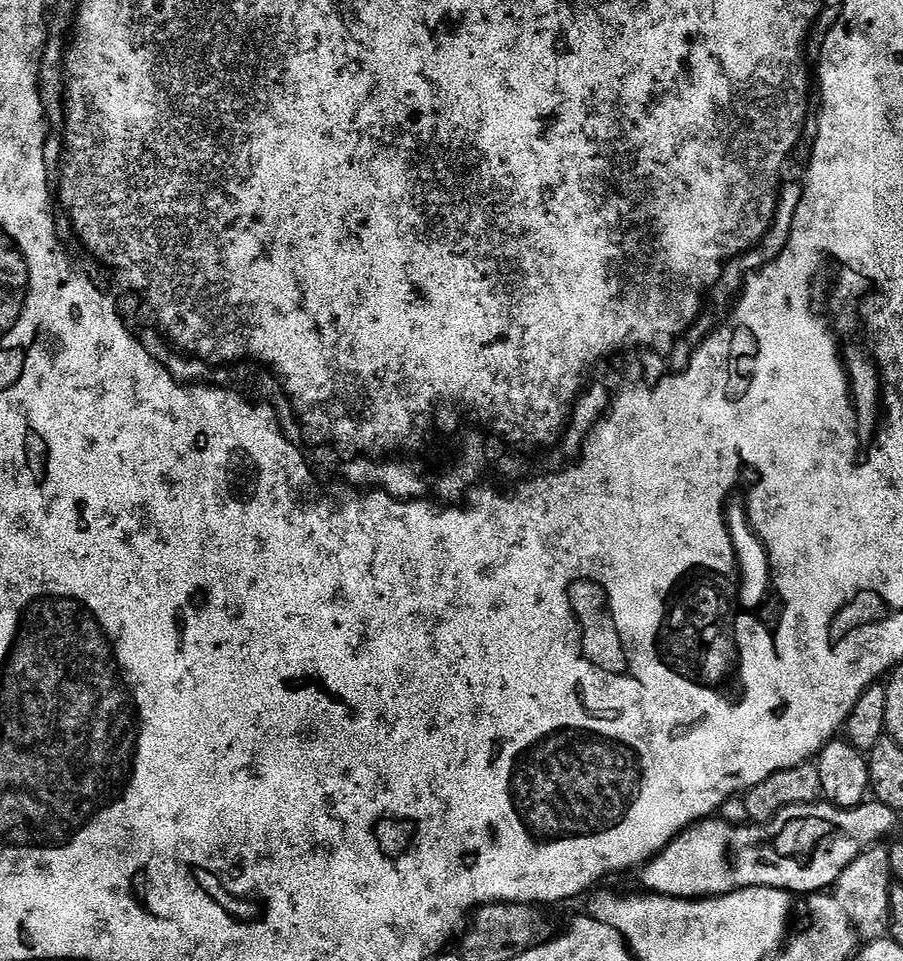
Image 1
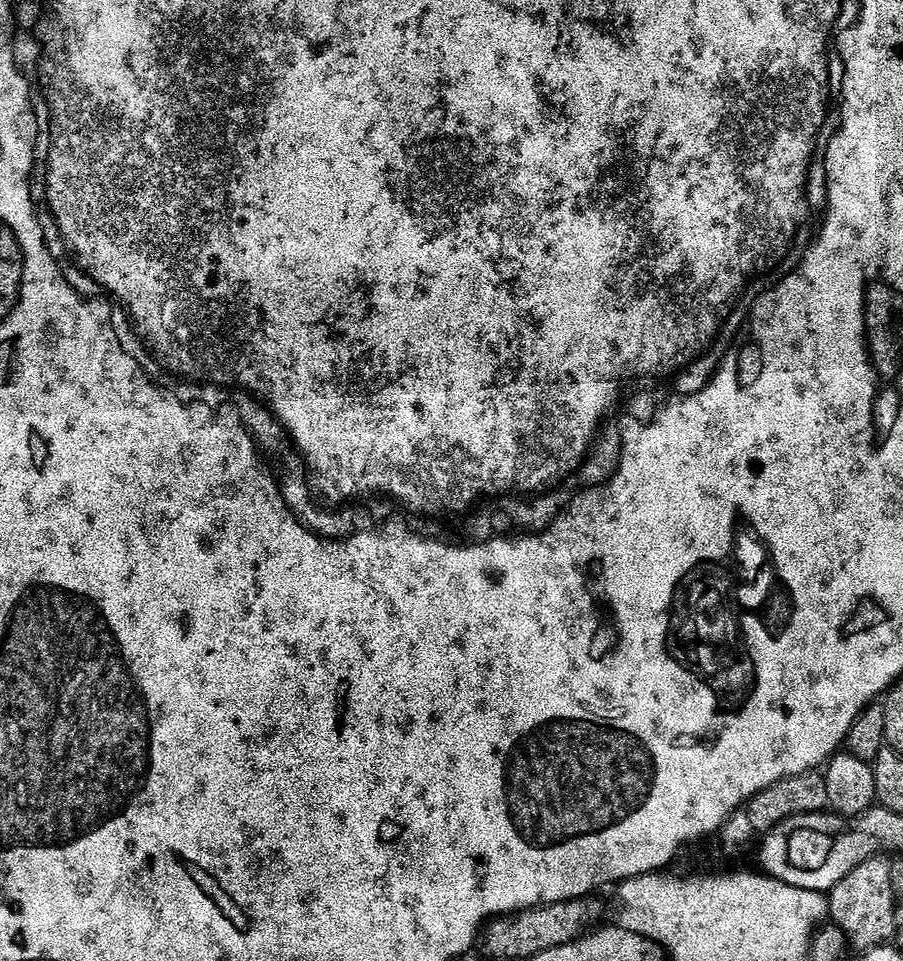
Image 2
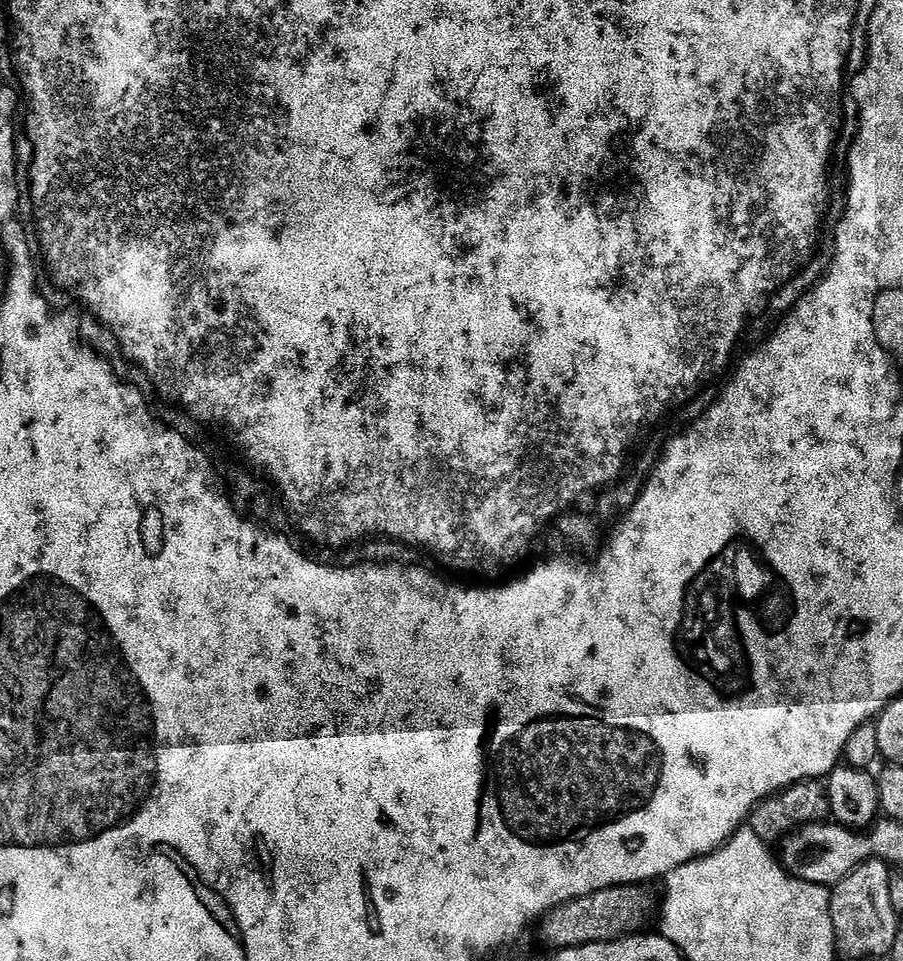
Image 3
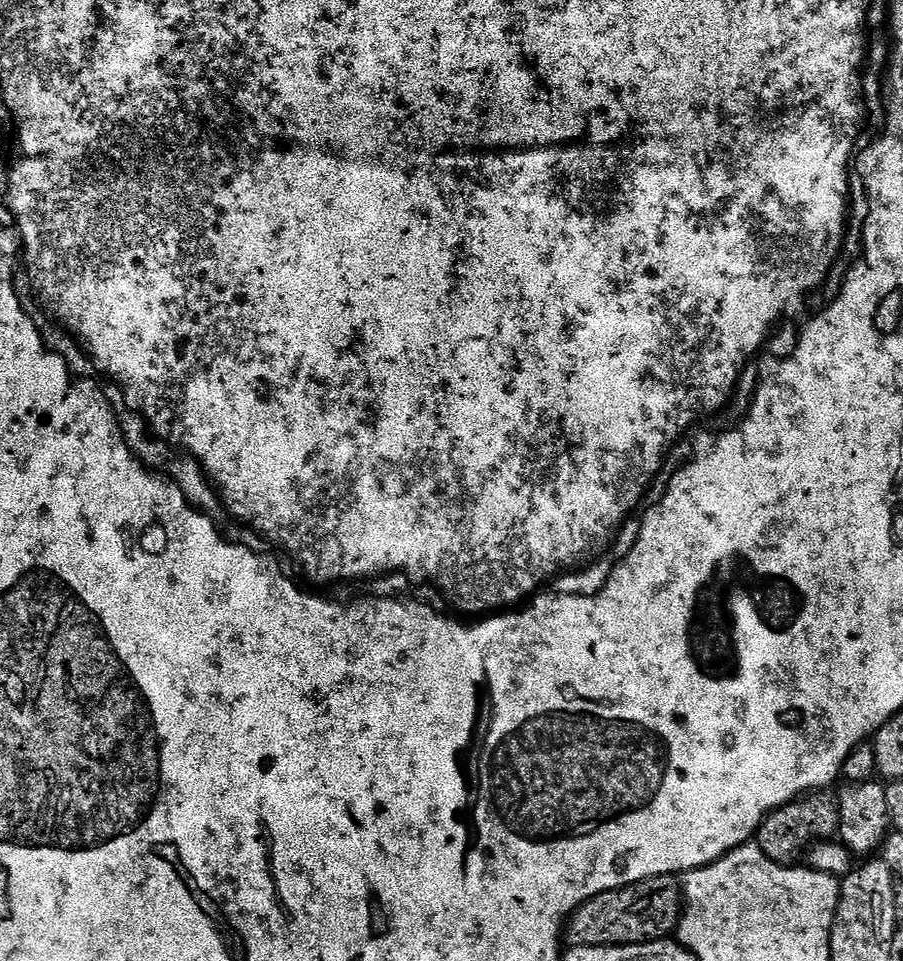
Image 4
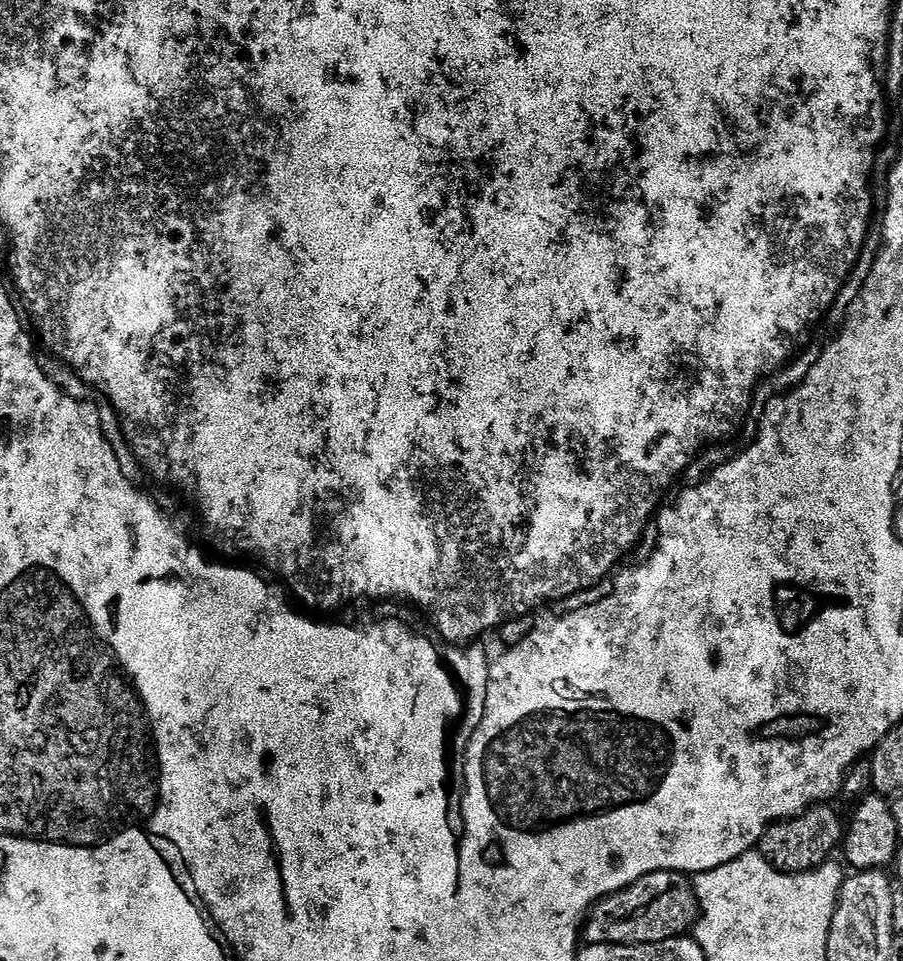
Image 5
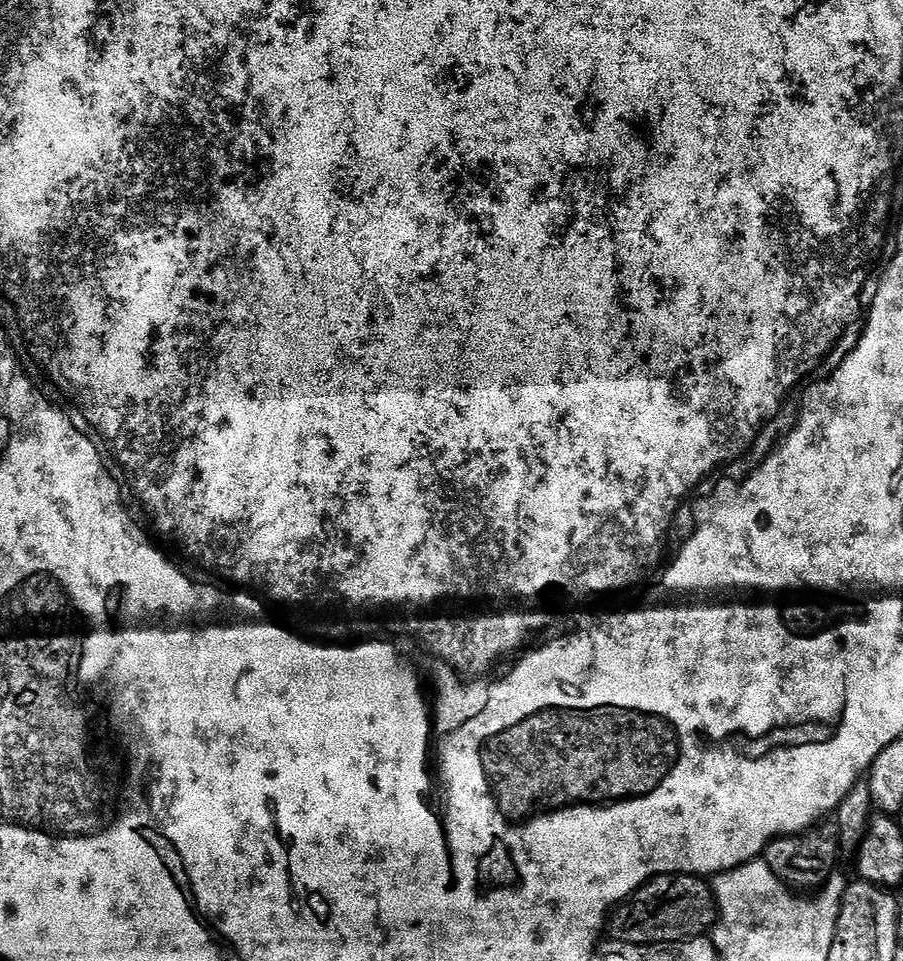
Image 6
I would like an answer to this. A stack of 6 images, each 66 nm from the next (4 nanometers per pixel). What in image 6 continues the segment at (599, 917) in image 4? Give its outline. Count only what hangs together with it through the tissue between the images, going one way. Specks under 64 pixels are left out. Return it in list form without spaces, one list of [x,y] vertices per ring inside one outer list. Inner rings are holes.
[[[671,872],[668,876],[656,876],[646,881],[633,896],[616,905],[610,916],[610,936],[612,940],[620,940],[624,944],[677,944],[683,940],[703,937],[716,919],[716,900],[709,881],[699,876],[690,876],[687,872]]]

